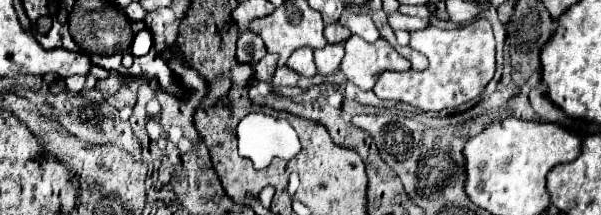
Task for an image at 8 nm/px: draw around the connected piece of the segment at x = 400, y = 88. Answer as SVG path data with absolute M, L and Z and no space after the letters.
M479 18L461 30L439 30L429 26L425 30L411 32L409 46L429 58L429 68L423 72L383 72L373 86L377 98L407 102L423 112L441 112L481 96L495 74L495 38L491 24L485 18Z

